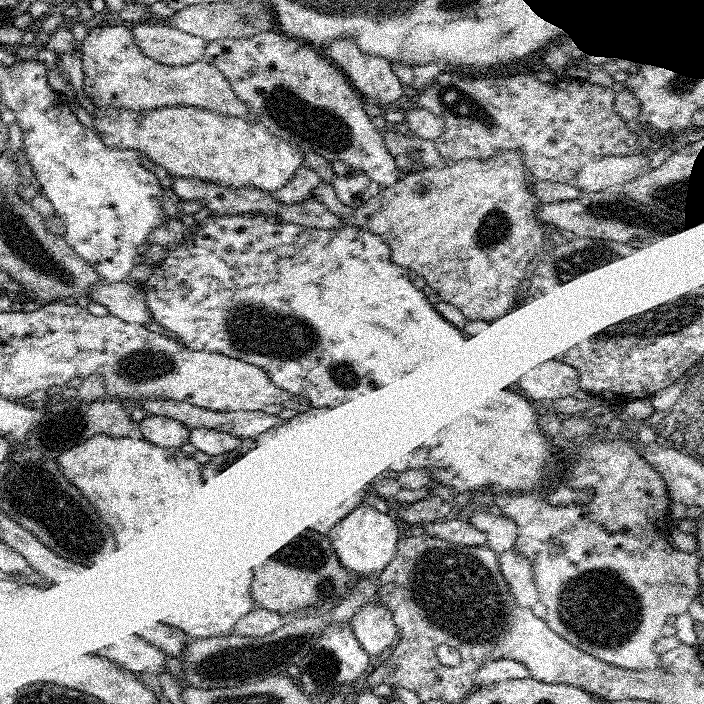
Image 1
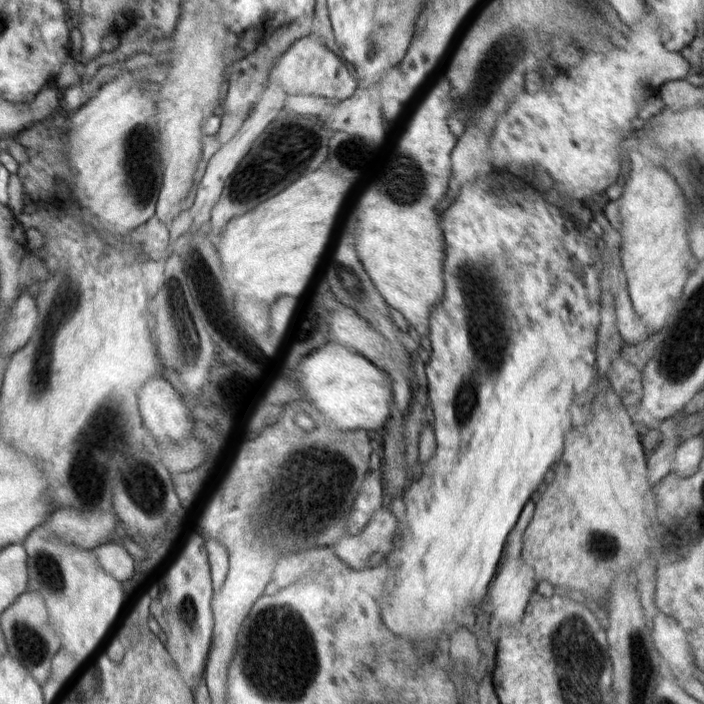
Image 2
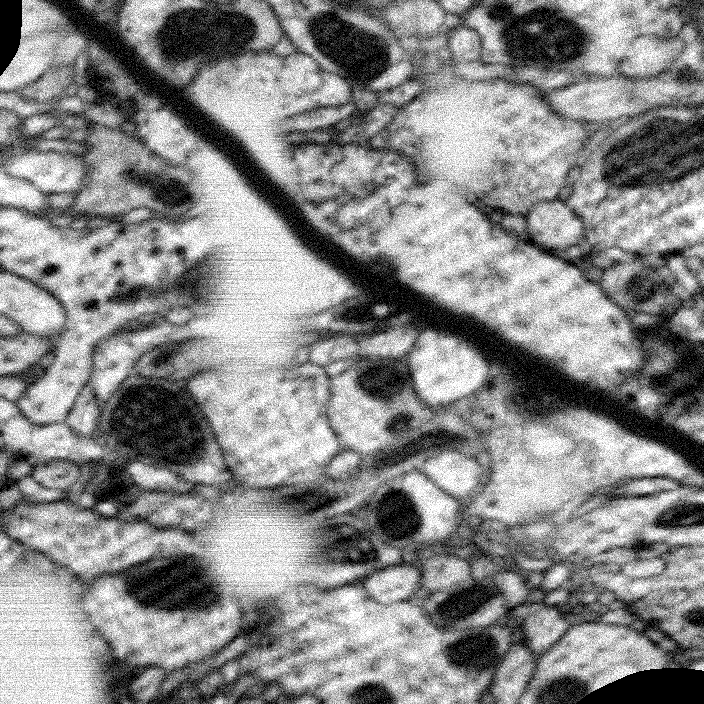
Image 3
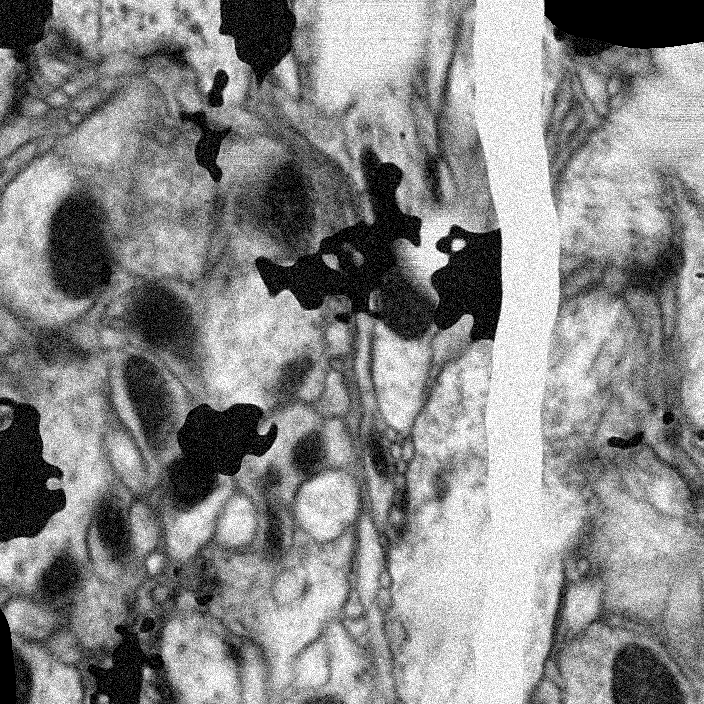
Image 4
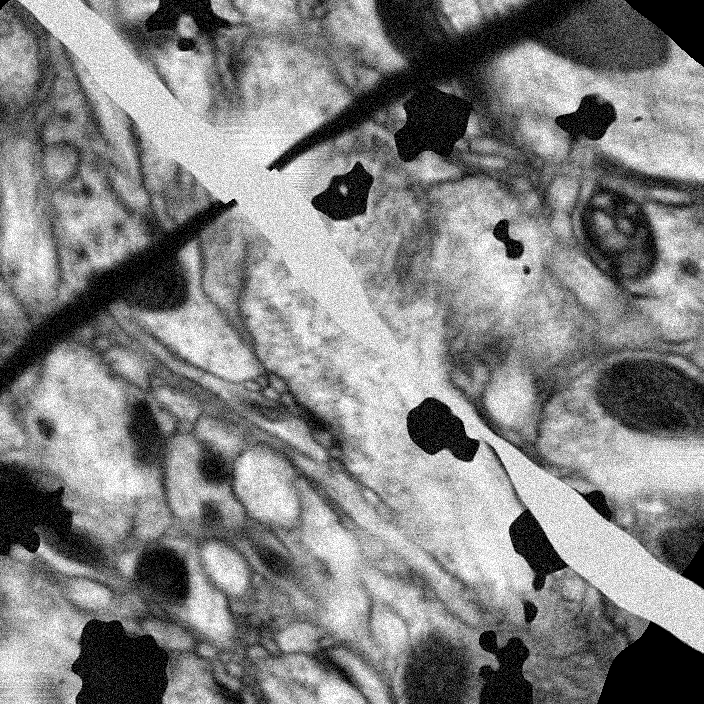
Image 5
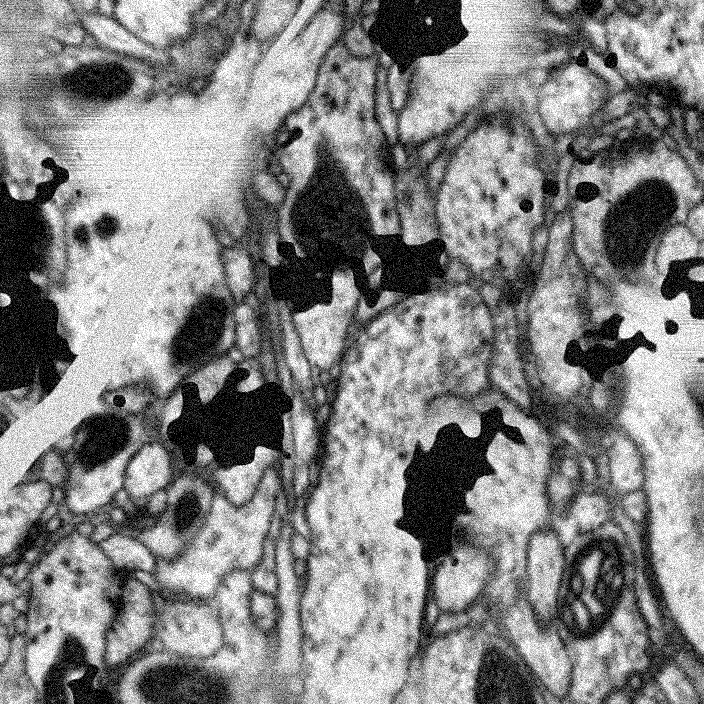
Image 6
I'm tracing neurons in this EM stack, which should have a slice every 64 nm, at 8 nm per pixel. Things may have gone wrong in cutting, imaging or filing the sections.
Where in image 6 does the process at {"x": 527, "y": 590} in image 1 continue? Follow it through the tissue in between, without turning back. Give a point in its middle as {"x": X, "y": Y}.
{"x": 191, "y": 627}

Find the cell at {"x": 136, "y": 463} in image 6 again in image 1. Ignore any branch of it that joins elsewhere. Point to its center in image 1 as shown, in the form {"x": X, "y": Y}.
{"x": 374, "y": 626}

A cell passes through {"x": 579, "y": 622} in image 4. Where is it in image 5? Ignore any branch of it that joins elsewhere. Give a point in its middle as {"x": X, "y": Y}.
{"x": 510, "y": 394}

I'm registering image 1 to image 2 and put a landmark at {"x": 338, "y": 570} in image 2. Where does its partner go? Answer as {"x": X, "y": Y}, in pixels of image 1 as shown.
{"x": 518, "y": 549}

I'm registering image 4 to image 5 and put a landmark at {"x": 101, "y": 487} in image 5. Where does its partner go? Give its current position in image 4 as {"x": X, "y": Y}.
{"x": 215, "y": 375}

